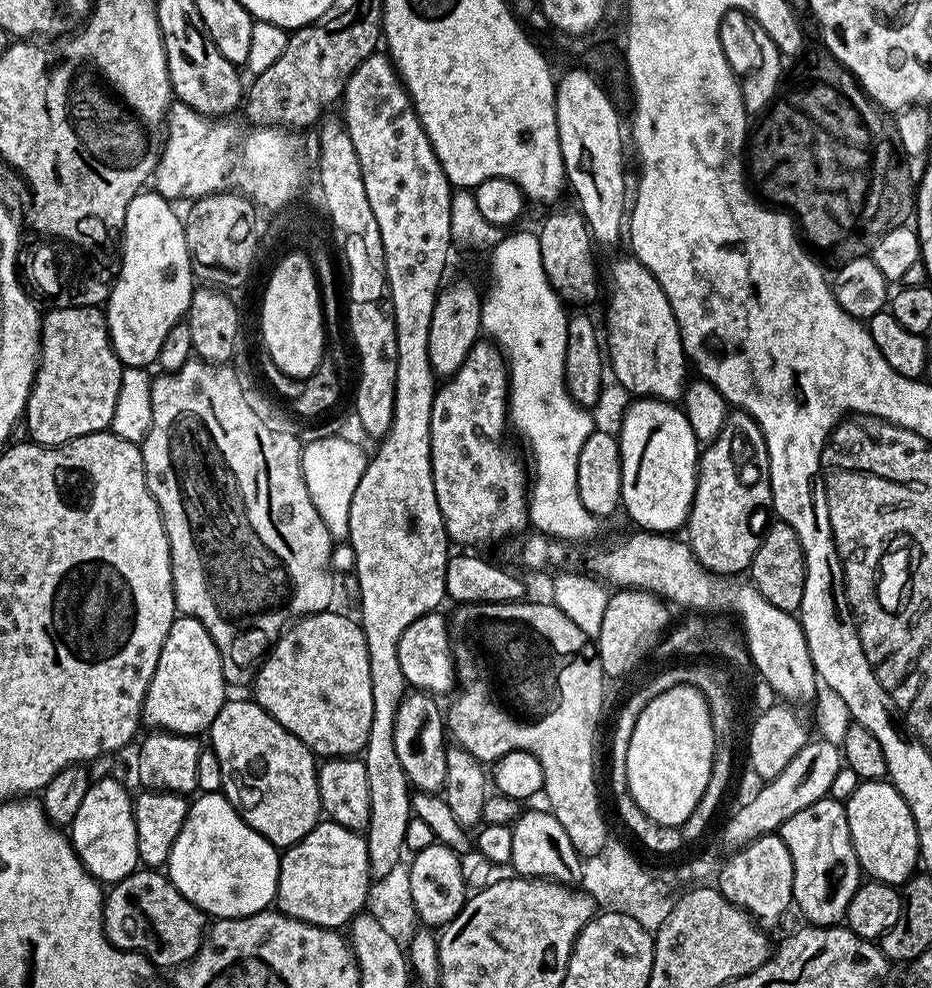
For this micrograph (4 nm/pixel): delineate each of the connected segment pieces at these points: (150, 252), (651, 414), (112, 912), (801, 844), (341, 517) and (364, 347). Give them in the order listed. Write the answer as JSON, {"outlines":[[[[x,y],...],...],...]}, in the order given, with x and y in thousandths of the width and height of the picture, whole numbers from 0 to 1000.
{"outlines":[[[[152,192],[135,209],[135,221],[131,236],[131,254],[127,278],[119,284],[120,297],[115,297],[114,319],[120,353],[133,372],[159,372],[167,368],[174,345],[185,331],[198,323],[208,295],[206,258],[200,249],[200,237],[194,216],[189,216],[186,203],[174,200],[165,192]]],[[[682,403],[677,406],[679,409],[670,417],[670,422],[665,425],[665,437],[663,436],[663,444],[665,447],[665,467],[667,468],[667,500],[665,501],[665,509],[668,517],[674,517],[674,522],[679,526],[683,535],[692,538],[707,538],[709,540],[725,540],[737,531],[738,517],[742,514],[742,505],[745,504],[745,496],[747,495],[747,476],[751,468],[752,450],[747,444],[747,437],[740,431],[738,420],[734,417],[733,412],[726,411],[724,408],[716,405],[701,405],[698,403]]],[[[147,881],[115,900],[112,944],[122,959],[156,968],[168,981],[188,982],[209,970],[219,956],[221,925],[191,902],[175,882]]],[[[892,808],[873,812],[873,816],[856,820],[852,828],[838,836],[835,844],[852,872],[850,910],[853,918],[858,918],[868,936],[900,936],[909,928],[912,909],[916,909],[925,894],[923,873],[916,864],[906,814]]],[[[343,441],[323,452],[324,480],[328,496],[333,496],[333,508],[337,508],[337,516],[341,516],[345,528],[350,528],[350,536],[354,536],[357,548],[369,549],[373,546],[376,508],[380,505],[380,496],[384,496],[384,487],[396,465],[394,456],[391,459],[380,446],[369,441]]],[[[421,305],[376,306],[371,312],[371,328],[377,347],[386,362],[386,383],[380,411],[389,435],[400,445],[411,444],[422,426],[423,387],[426,386],[426,334],[421,320]]]]}

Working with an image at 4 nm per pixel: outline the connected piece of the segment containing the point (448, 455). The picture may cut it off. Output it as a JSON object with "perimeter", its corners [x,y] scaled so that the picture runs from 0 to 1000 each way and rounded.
{"perimeter":[[[513,346],[494,373],[469,392],[461,419],[466,500],[470,504],[470,516],[474,516],[481,546],[486,552],[532,551],[544,543],[557,544],[563,537],[561,534],[568,533],[569,478],[563,463],[561,466],[541,446],[541,432],[544,434],[546,429],[543,361],[531,348]]]}

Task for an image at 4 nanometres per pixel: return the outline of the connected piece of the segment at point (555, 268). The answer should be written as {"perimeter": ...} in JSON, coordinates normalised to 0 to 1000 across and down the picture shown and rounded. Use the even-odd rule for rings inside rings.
{"perimeter":[[[603,211],[584,223],[584,228],[577,231],[577,238],[579,240],[579,252],[582,253],[582,273],[586,273],[586,281],[590,284],[591,289],[606,307],[618,307],[618,310],[624,304],[633,301],[639,294],[636,285],[639,279],[637,271],[637,261],[635,259],[635,251],[637,252],[637,245],[634,241],[634,235],[623,218],[621,212]]]}

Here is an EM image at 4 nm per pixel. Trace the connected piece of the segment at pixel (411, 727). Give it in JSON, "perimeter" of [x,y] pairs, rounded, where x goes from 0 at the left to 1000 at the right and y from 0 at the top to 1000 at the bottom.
{"perimeter":[[[442,698],[433,705],[425,724],[425,758],[427,771],[436,780],[438,793],[445,801],[471,803],[477,794],[479,763],[482,754],[479,750],[479,725],[468,714],[467,703]]]}

